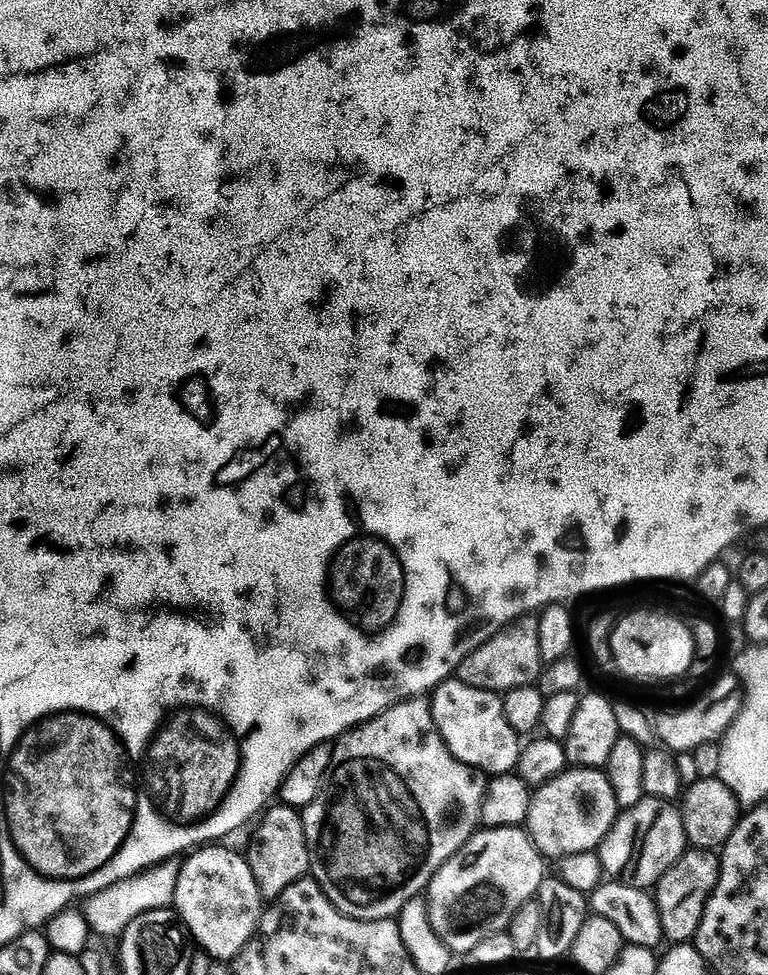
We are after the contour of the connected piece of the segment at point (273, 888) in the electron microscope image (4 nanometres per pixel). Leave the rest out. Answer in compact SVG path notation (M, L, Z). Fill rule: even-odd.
M269 807L259 817L255 825L256 833L252 836L252 845L246 849L248 865L254 870L260 893L266 898L287 893L293 885L305 879L309 875L314 855L306 838L303 815L292 807L277 807Z

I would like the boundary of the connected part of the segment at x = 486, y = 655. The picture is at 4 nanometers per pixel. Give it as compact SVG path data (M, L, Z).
M517 622L503 630L497 631L491 638L485 639L476 651L471 652L465 660L460 663L458 669L458 679L461 684L468 684L471 688L486 690L503 694L512 688L530 688L537 683L540 676L540 668L545 667L544 659L540 653L540 629L535 623Z

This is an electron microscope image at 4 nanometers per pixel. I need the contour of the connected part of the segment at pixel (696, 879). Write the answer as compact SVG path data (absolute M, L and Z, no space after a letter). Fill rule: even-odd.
M692 848L684 852L682 858L678 858L678 862L674 862L674 866L670 866L670 870L666 870L660 875L660 881L654 885L654 899L656 901L656 909L660 915L660 921L662 922L664 940L669 945L687 945L689 942L695 941L696 931L702 926L706 908L719 881L720 856L715 851L702 848Z

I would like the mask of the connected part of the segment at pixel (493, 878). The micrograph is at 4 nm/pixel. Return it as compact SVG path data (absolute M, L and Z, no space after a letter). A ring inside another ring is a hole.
M523 827L514 828L490 828L471 836L464 841L463 848L458 854L454 854L445 862L426 889L426 903L430 922L442 938L442 942L454 954L463 954L478 946L486 938L497 936L499 932L508 932L511 929L512 919L523 910L524 904L528 904L536 896L536 891L543 889L545 857L541 856L536 844Z

